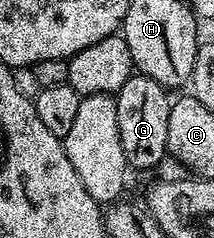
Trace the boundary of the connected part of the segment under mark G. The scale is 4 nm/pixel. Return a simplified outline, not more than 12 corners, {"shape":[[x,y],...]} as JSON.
{"shape":[[131,74],[116,95],[127,167],[167,161],[167,87]]}

